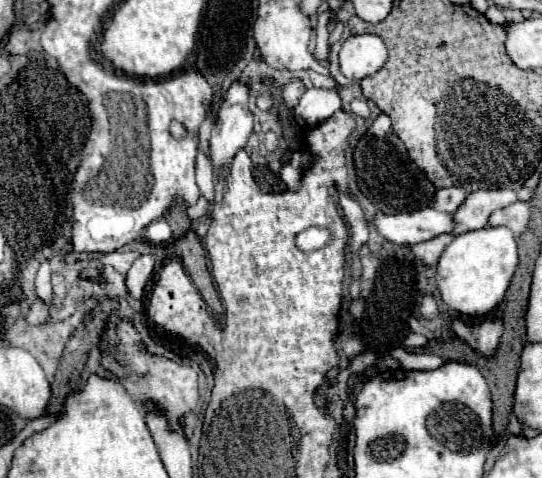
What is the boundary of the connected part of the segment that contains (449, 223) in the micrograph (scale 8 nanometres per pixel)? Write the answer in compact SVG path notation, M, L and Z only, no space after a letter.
M435 209L415 211L415 213L399 213L399 215L383 215L375 217L377 231L393 241L393 243L425 243L437 235L451 233L457 221L451 213L441 213Z

